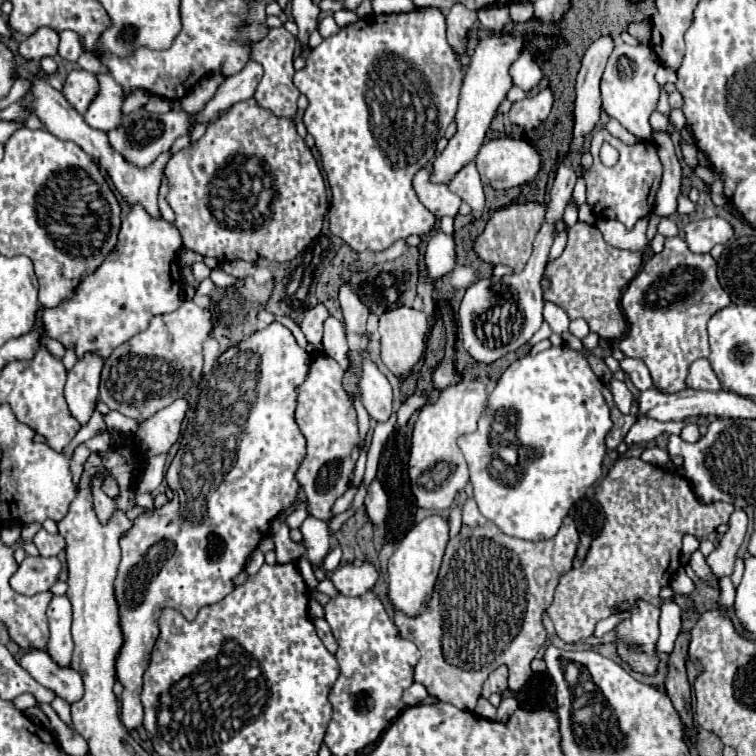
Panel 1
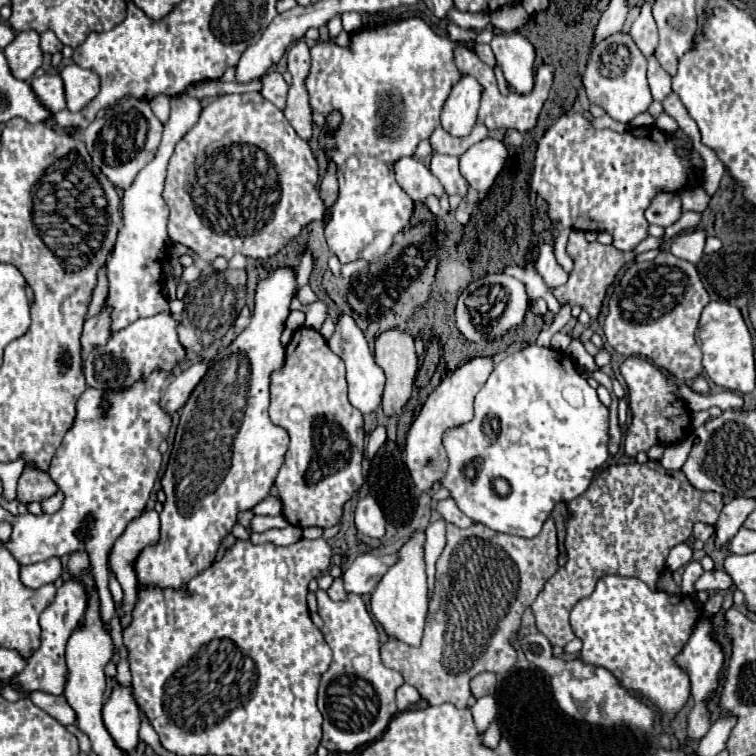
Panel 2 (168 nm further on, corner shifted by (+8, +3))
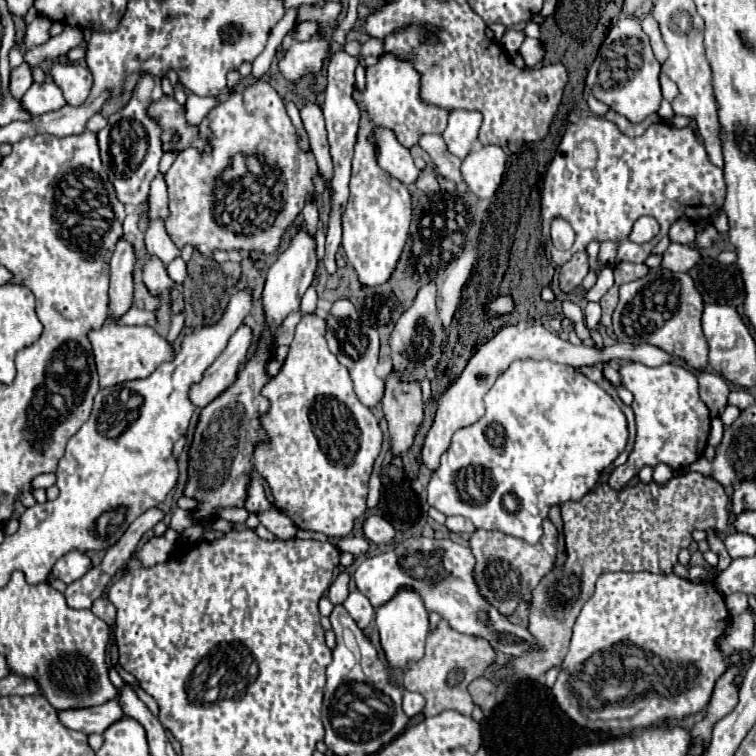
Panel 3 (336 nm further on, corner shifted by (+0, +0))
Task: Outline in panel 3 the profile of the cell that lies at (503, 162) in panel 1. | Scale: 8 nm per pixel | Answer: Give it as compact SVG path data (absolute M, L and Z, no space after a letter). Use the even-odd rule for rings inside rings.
M482 145L462 161L462 177L478 197L494 197L506 171L506 153L498 145Z

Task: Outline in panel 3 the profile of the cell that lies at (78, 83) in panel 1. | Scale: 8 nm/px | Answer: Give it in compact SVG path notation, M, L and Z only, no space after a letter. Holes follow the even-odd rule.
M52 81L34 83L26 91L26 95L22 97L22 107L32 115L52 113L52 111L58 111L64 105L66 105L64 95L62 95L60 87L56 87L56 83L52 83Z

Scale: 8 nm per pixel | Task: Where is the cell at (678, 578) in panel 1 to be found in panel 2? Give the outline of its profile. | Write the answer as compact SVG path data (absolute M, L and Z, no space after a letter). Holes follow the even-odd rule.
M710 570L704 572L700 576L700 580L696 582L696 590L710 590L710 592L722 592L722 590L730 590L734 588L732 578L724 572L724 570Z

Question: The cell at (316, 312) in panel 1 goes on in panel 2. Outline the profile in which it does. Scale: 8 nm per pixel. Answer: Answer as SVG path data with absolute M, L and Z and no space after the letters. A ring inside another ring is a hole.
M306 248L304 254L302 254L302 260L300 260L300 280L298 280L298 288L304 286L312 274L312 252Z

